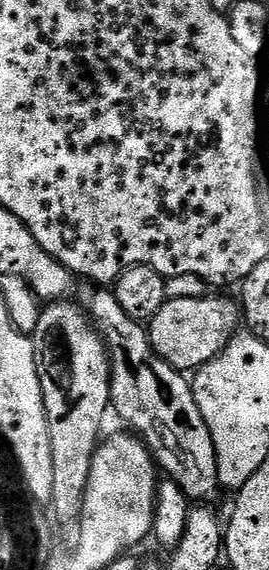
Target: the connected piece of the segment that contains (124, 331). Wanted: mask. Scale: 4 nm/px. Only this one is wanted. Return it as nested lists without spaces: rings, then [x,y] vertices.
[[[88,284],[81,286],[84,287],[80,290],[80,298],[78,297],[79,305],[90,315],[96,333],[104,339],[104,347],[108,350],[108,397],[111,409],[114,414],[116,410],[117,416],[129,426],[125,427],[143,441],[157,467],[163,473],[164,470],[168,473],[165,475],[182,488],[182,492],[189,500],[196,504],[211,503],[210,500],[215,496],[216,490],[221,489],[220,477],[212,437],[206,428],[206,422],[202,420],[202,412],[198,412],[191,381],[155,354],[148,339],[147,329],[130,316],[126,316],[126,312],[122,312],[111,289],[93,289]]]

